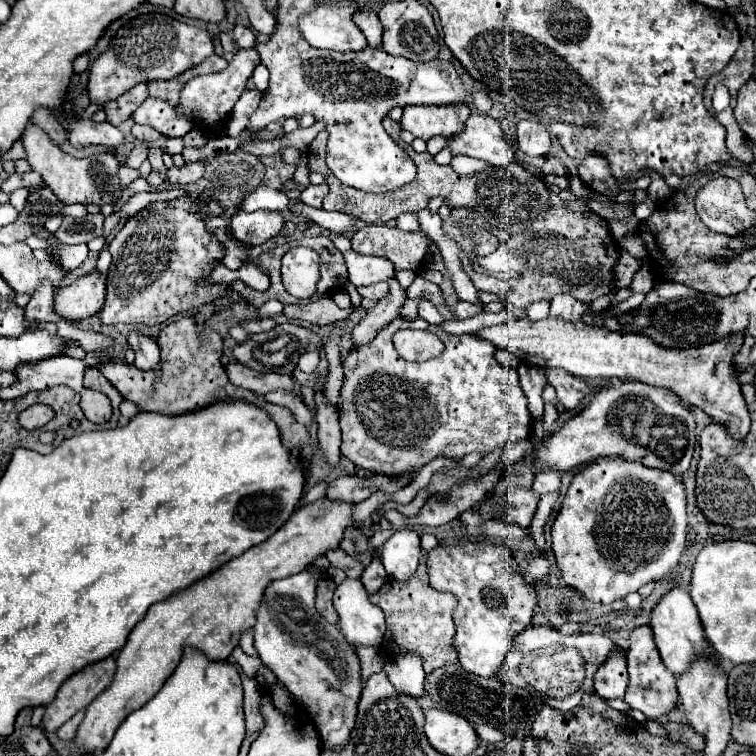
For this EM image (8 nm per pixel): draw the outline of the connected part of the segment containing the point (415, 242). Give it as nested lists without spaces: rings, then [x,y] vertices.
[[[367,224],[353,234],[353,250],[369,256],[385,256],[393,262],[395,272],[411,270],[423,274],[427,270],[429,240],[421,232],[403,232],[385,224]]]

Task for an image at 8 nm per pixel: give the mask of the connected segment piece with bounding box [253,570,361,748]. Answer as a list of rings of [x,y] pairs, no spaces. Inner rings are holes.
[[[303,570],[267,584],[255,612],[257,622],[253,626],[253,644],[261,662],[309,708],[323,738],[323,748],[341,748],[353,730],[361,696],[359,660],[355,650],[341,638],[337,626],[331,626],[317,614],[317,578],[317,570]]]

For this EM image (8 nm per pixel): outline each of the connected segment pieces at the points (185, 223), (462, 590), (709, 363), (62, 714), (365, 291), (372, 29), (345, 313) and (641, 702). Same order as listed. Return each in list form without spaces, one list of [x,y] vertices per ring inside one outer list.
[[[177,198],[153,202],[125,222],[123,230],[109,242],[113,262],[107,276],[107,296],[103,308],[95,314],[101,324],[161,324],[169,316],[205,304],[225,292],[225,284],[197,286],[197,280],[207,278],[217,266],[223,246],[205,230],[203,220],[191,214],[193,210],[211,216],[221,214],[221,206],[215,200],[195,204],[189,198]]]
[[[489,540],[467,542],[467,544],[457,544],[451,548],[441,548],[441,546],[433,548],[429,552],[427,566],[429,566],[429,580],[431,580],[433,588],[451,592],[459,600],[459,606],[453,614],[455,622],[457,622],[455,646],[457,646],[457,654],[459,654],[459,664],[463,666],[463,670],[467,670],[469,674],[475,674],[479,678],[497,678],[499,670],[503,666],[503,660],[513,646],[513,638],[531,626],[533,608],[537,606],[535,590],[525,586],[527,580],[515,570],[517,568],[515,556],[511,554],[509,548],[493,544]]]
[[[515,318],[505,324],[487,326],[475,334],[489,340],[495,348],[509,350],[519,362],[539,368],[563,368],[579,378],[619,378],[645,382],[649,386],[667,388],[685,404],[693,404],[709,414],[715,422],[725,426],[727,434],[743,440],[749,432],[749,412],[737,382],[739,374],[733,370],[733,354],[741,348],[743,336],[733,334],[709,346],[663,350],[649,338],[633,332],[611,332],[607,328],[589,326],[585,322],[567,322],[561,318],[547,318],[533,322],[529,318]]]
[[[109,656],[101,662],[85,666],[83,670],[67,678],[61,684],[55,700],[47,704],[47,710],[43,716],[43,728],[47,732],[55,732],[77,710],[87,708],[89,702],[111,684],[113,674],[115,674],[115,658]]]
[[[377,282],[377,284],[371,284],[371,286],[367,286],[367,288],[359,288],[357,290],[363,298],[367,298],[367,300],[373,300],[373,302],[377,302],[377,300],[383,300],[387,294],[389,294],[389,286],[387,286],[387,282]]]
[[[359,10],[359,14],[353,16],[353,22],[365,34],[369,48],[379,48],[381,46],[381,42],[383,42],[383,26],[381,26],[379,16],[377,16],[375,10]]]
[[[331,296],[317,298],[317,300],[309,302],[309,304],[303,304],[303,306],[291,306],[291,304],[287,304],[283,308],[283,314],[287,318],[307,320],[311,324],[335,324],[335,322],[345,320],[354,312],[356,311],[353,306],[347,310],[337,308]]]
[[[639,626],[631,632],[627,668],[629,668],[629,686],[627,686],[623,700],[629,706],[641,710],[649,720],[657,720],[675,708],[675,704],[677,704],[675,676],[669,674],[669,670],[663,666],[661,656],[657,654],[657,646],[653,642],[653,630],[649,626]]]

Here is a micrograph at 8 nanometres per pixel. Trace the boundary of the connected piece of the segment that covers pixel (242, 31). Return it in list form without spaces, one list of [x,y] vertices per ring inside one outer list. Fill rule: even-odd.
[[[237,24],[235,30],[233,30],[233,42],[235,42],[235,46],[237,46],[239,50],[253,48],[253,46],[255,46],[255,34],[253,34],[251,28]]]

